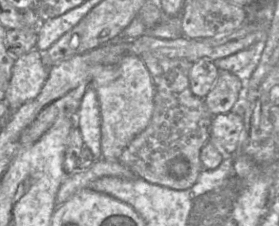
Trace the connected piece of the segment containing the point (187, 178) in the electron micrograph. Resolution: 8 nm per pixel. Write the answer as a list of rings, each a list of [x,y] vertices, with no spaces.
[[[143,53],[140,58],[148,68],[154,84],[154,112],[149,125],[129,143],[118,161],[149,183],[175,190],[186,190],[196,183],[203,170],[200,153],[210,140],[213,115],[207,109],[204,99],[195,96],[190,89],[189,74],[194,62],[151,53]]]

